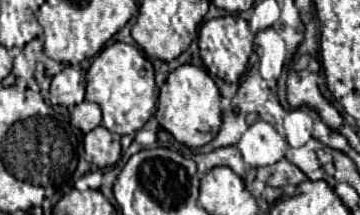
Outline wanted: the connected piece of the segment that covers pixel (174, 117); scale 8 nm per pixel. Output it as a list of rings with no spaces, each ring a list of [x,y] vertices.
[[[180,65],[160,87],[156,119],[166,131],[174,135],[178,143],[188,147],[202,147],[218,135],[222,123],[221,98],[216,83],[206,73],[206,69],[196,65]]]

